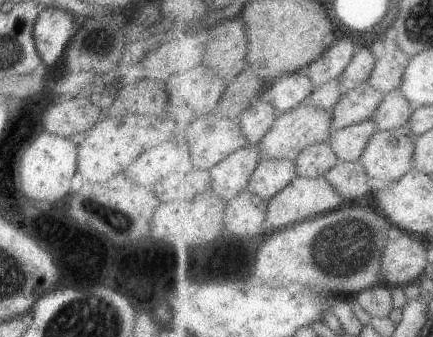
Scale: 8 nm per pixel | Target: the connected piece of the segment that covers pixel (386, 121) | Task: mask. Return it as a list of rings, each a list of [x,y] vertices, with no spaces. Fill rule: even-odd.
[[[399,89],[399,91],[393,91],[387,95],[387,99],[381,105],[381,109],[377,111],[375,119],[381,125],[381,129],[397,129],[397,127],[407,125],[411,121],[411,117],[413,117],[411,101]]]

